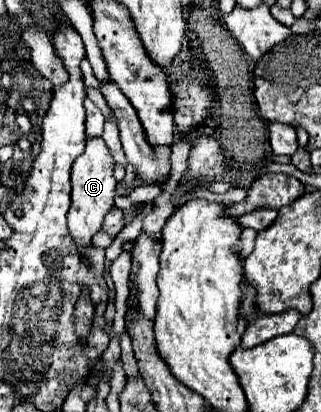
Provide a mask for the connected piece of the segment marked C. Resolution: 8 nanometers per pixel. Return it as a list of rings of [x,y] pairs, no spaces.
[[[89,139],[83,155],[79,155],[77,161],[73,163],[73,171],[71,171],[71,185],[73,185],[71,199],[73,201],[67,213],[67,227],[69,227],[71,239],[77,243],[77,249],[83,261],[87,259],[83,249],[91,245],[91,237],[101,231],[107,211],[115,207],[113,201],[115,201],[117,181],[113,177],[113,165],[115,165],[115,159],[111,157],[111,151],[107,149],[103,139]]]

